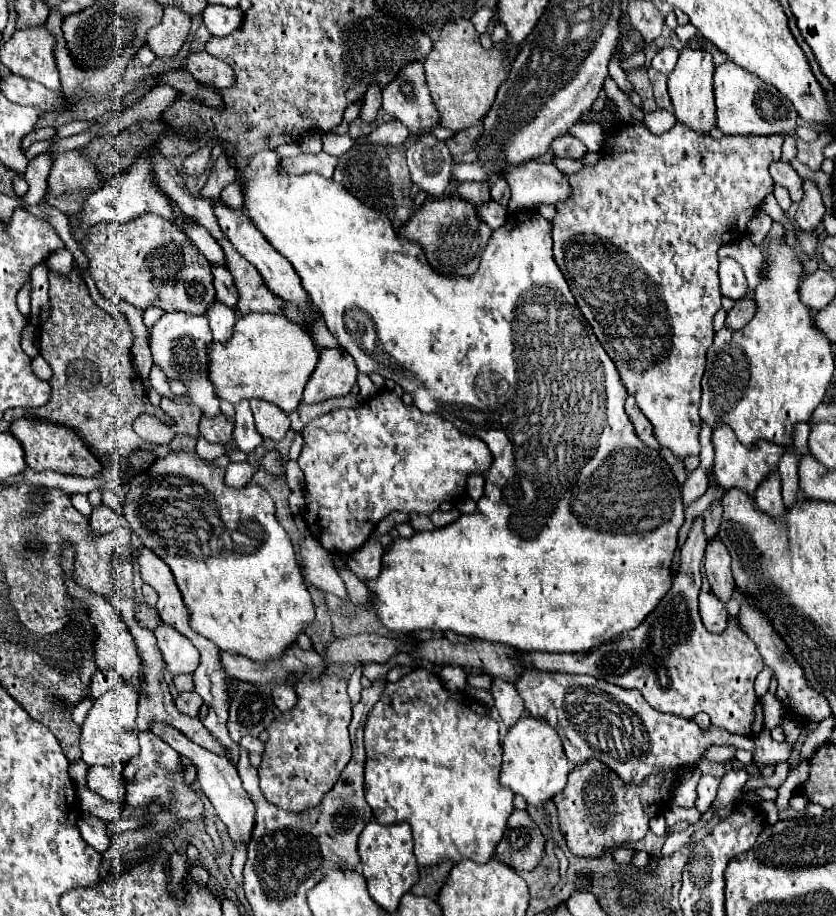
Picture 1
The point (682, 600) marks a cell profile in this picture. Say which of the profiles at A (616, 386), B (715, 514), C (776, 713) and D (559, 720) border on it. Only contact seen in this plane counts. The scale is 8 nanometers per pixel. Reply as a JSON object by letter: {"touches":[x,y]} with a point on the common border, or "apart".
{"A":{"touches":[608,639]},"B":{"touches":[703,528]},"C":{"touches":[763,712]},"D":{"touches":[613,684]}}

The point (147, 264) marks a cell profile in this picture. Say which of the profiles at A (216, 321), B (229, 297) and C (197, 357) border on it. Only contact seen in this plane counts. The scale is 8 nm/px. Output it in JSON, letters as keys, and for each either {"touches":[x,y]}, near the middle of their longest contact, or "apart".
{"A":{"touches":[209,307]},"B":{"touches":[213,282]},"C":{"touches":[185,312]}}

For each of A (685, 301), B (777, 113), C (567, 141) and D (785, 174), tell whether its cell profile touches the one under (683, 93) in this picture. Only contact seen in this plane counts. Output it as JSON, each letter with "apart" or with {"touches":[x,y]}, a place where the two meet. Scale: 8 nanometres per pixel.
{"A":{"touches":[693,129]},"B":{"touches":[714,96]},"C":"apart","D":"apart"}

